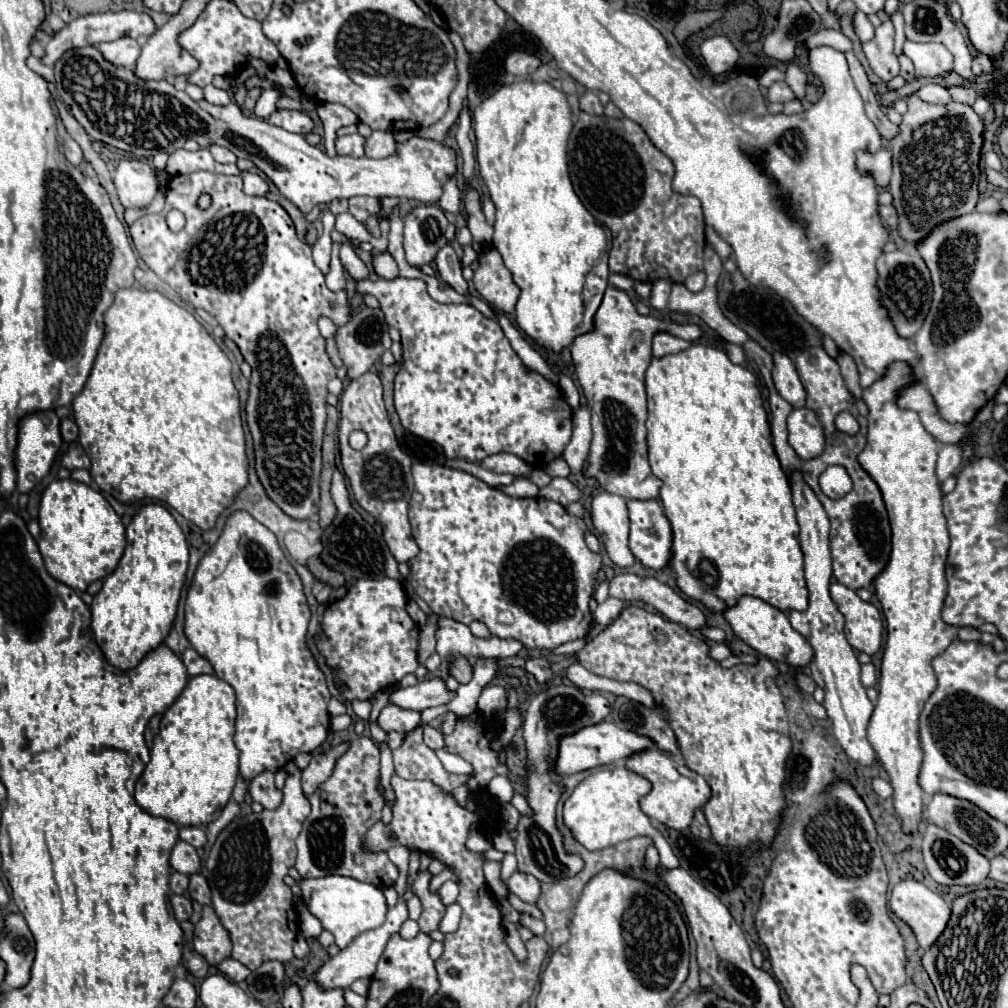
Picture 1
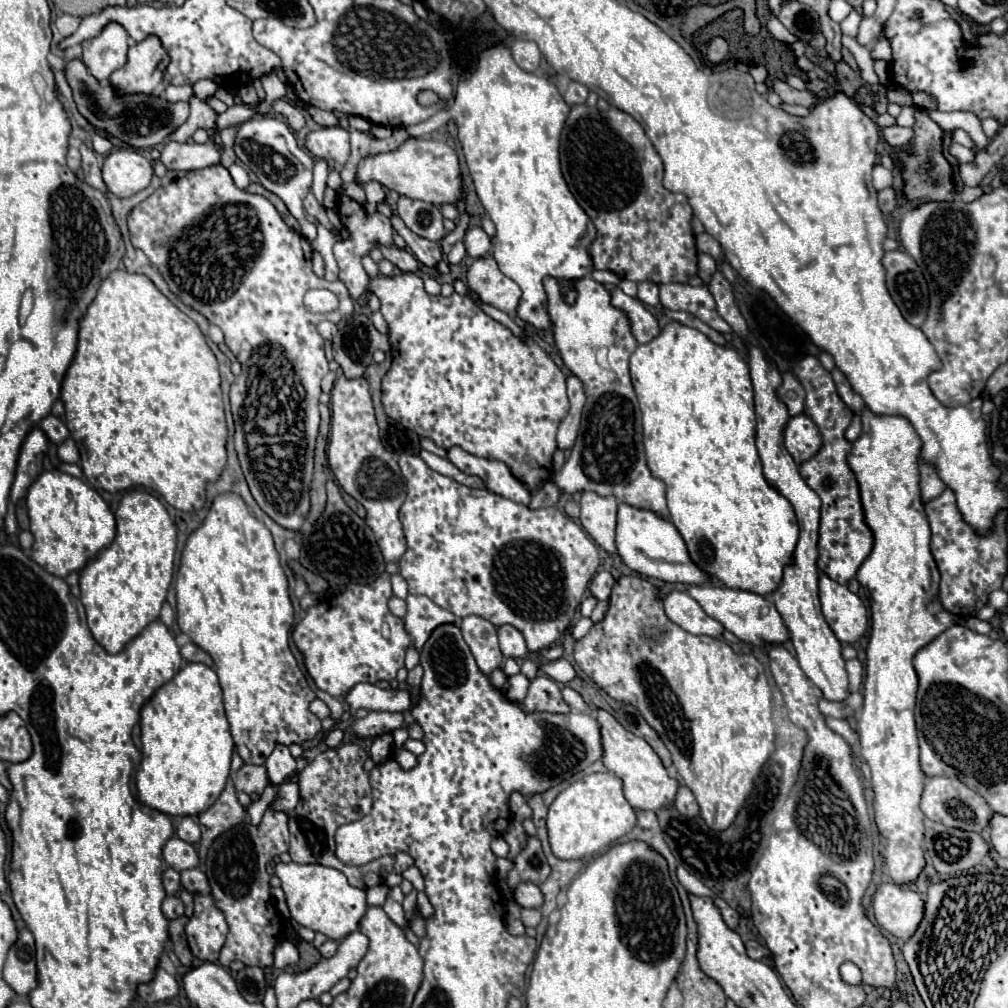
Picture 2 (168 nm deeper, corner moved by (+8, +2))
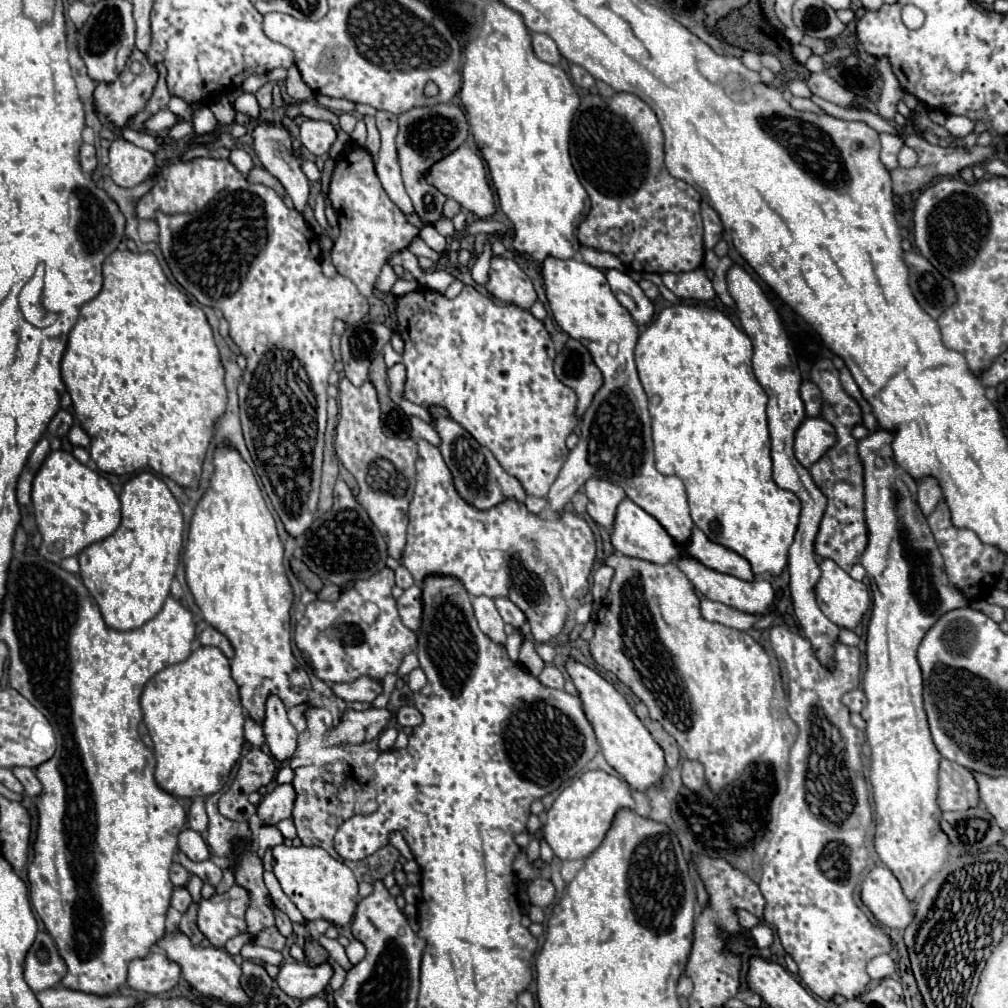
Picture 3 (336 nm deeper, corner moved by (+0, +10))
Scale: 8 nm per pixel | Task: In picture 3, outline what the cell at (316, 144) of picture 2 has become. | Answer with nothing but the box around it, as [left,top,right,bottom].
[300,119,338,155]

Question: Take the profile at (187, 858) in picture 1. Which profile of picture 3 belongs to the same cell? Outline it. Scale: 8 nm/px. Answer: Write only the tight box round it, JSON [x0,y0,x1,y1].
[178,829,210,861]

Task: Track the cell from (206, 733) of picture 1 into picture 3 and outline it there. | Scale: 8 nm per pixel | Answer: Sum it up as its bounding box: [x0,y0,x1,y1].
[140,647,246,799]

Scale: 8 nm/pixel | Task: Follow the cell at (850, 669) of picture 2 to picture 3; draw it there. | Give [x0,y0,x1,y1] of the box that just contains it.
[760,627,896,1003]

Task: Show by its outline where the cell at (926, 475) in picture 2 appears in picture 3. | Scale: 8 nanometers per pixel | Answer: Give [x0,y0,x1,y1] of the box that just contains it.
[918,477,942,517]

